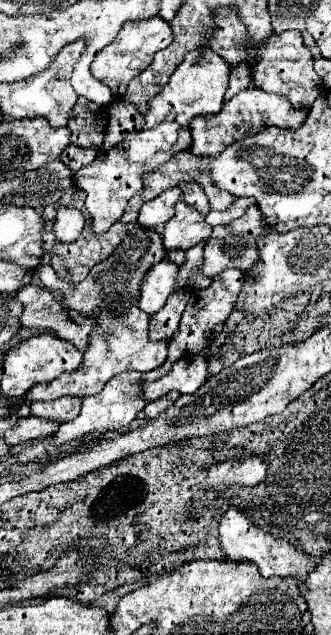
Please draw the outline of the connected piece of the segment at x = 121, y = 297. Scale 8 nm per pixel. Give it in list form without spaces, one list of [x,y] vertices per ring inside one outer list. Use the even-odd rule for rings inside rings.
[[[140,228],[138,232],[134,234],[128,234],[120,244],[118,248],[106,258],[102,260],[100,264],[96,264],[90,274],[86,276],[86,280],[82,280],[80,284],[70,284],[66,280],[62,280],[52,266],[48,264],[42,264],[38,266],[38,276],[40,276],[40,282],[44,288],[48,290],[58,290],[62,296],[64,296],[64,302],[66,302],[66,308],[70,310],[76,310],[76,312],[82,312],[84,316],[94,316],[96,324],[94,324],[94,332],[90,334],[90,344],[84,352],[84,360],[82,360],[82,368],[74,370],[74,372],[66,372],[62,376],[58,376],[56,380],[48,382],[48,384],[38,384],[32,388],[32,392],[26,396],[28,402],[25,402],[18,409],[19,417],[28,417],[28,404],[34,402],[34,400],[54,400],[54,398],[60,398],[60,396],[88,396],[88,394],[98,394],[104,384],[112,378],[112,376],[118,376],[126,370],[138,370],[138,372],[150,372],[158,366],[164,364],[166,360],[166,350],[168,350],[168,340],[160,340],[160,342],[152,342],[148,338],[148,314],[142,312],[138,308],[138,296],[140,296],[140,286],[142,286],[142,280],[146,276],[146,270],[150,266],[154,266],[156,262],[160,262],[165,257],[165,248],[162,246],[162,236],[154,230],[154,228]]]

